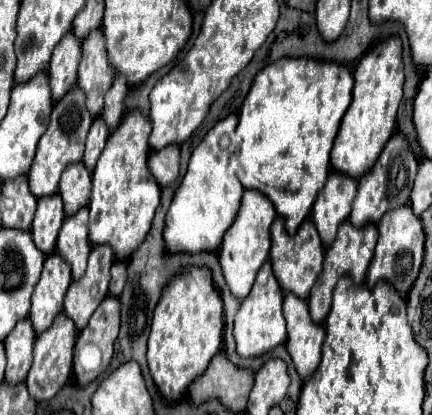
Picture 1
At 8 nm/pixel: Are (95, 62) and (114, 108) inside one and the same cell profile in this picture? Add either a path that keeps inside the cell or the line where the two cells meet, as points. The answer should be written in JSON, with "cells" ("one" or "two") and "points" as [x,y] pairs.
{"cells":"two","points":[[99,118],[105,104],[106,94],[110,91],[116,74]]}

